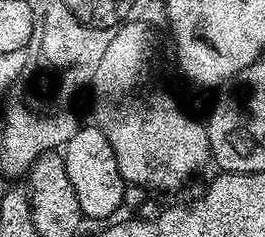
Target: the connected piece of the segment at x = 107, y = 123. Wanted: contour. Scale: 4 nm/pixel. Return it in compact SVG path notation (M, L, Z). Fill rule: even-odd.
M129 21L104 47L92 80L93 120L112 145L116 167L120 167L127 186L178 189L193 173L211 164L209 135L207 126L193 121L168 94L145 89L150 81L150 44L154 33L144 22Z

